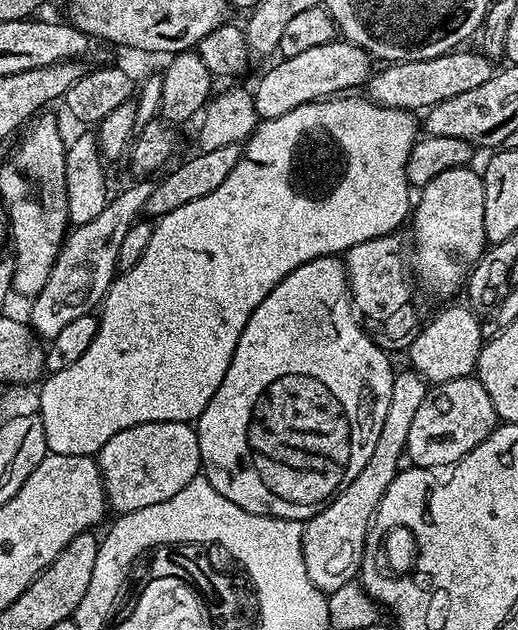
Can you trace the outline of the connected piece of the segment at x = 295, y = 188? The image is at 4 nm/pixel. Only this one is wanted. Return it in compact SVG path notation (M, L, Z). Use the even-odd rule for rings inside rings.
M340 94L335 98L315 100L309 104L294 106L294 110L278 114L276 118L261 120L243 145L240 161L234 166L234 170L230 170L230 174L226 174L226 182L222 182L218 190L210 190L206 198L194 198L194 202L186 202L186 206L178 206L178 210L155 221L146 254L142 254L142 258L138 258L132 268L121 271L104 295L98 312L97 334L94 342L90 342L90 350L86 350L86 354L82 354L82 358L78 358L74 366L66 366L66 370L51 373L39 385L38 414L44 422L49 453L95 457L100 448L106 446L110 438L114 438L114 434L135 424L199 420L202 410L206 410L206 406L212 403L214 394L222 386L222 378L226 378L226 370L236 357L238 338L242 338L250 314L254 314L262 298L266 298L266 294L274 290L283 276L298 270L298 266L311 260L343 254L362 242L395 233L394 230L403 222L404 215L407 212L409 215L410 212L406 162L418 139L418 120L412 117L415 115L407 108L387 108L375 104L371 98L356 95L360 94Z

